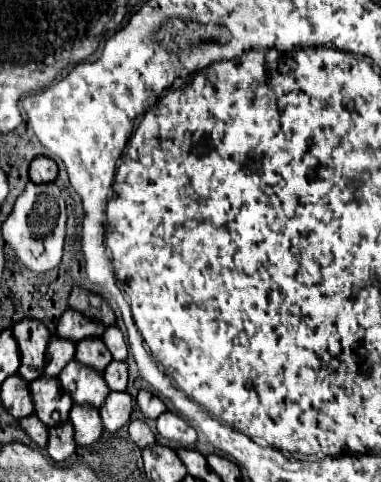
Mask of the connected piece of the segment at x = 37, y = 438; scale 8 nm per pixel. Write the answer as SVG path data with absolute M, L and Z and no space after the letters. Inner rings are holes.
M36 415L20 419L20 427L28 433L28 437L36 443L38 449L44 449L44 447L46 447L46 441L48 441L48 427L44 427L44 425L38 421Z

